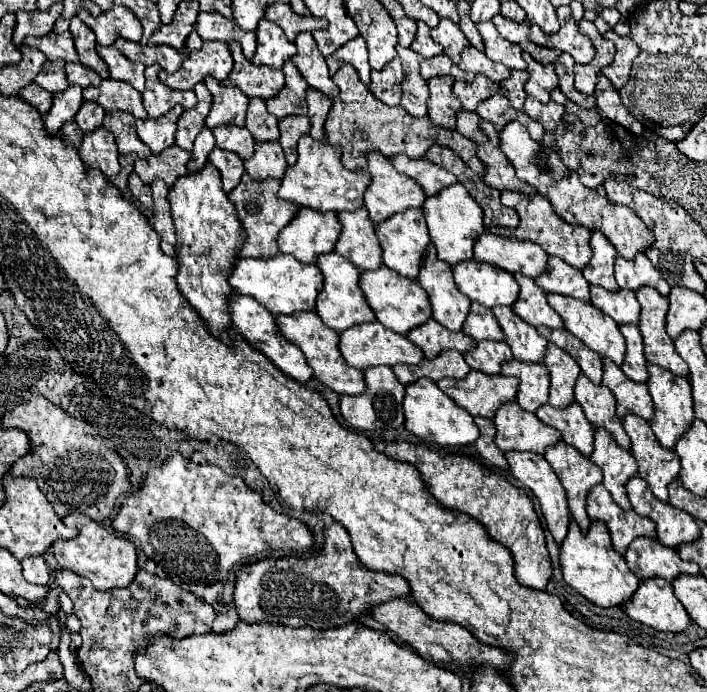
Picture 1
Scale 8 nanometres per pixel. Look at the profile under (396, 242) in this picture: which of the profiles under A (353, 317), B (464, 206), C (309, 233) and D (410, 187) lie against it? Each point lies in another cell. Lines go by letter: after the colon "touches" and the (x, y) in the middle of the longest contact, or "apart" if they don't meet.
A: apart
B: touches (426, 224)
C: apart
D: touches (398, 212)

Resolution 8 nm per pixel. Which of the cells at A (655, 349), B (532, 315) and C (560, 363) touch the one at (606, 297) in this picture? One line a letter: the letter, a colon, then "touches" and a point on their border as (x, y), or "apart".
A: touches (640, 306)
B: apart
C: apart

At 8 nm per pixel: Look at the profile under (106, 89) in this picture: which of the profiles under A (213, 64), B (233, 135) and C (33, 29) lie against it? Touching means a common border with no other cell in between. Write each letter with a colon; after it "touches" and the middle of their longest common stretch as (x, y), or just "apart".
A: apart
B: apart
C: apart

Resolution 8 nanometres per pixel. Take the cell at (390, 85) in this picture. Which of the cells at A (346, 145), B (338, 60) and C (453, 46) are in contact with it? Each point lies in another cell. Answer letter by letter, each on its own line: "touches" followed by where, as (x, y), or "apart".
A: touches (381, 100)
B: touches (370, 77)
C: apart

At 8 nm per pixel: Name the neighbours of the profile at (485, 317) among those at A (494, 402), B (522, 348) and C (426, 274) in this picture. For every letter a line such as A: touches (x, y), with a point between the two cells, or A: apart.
A: apart
B: touches (498, 324)
C: touches (466, 316)

